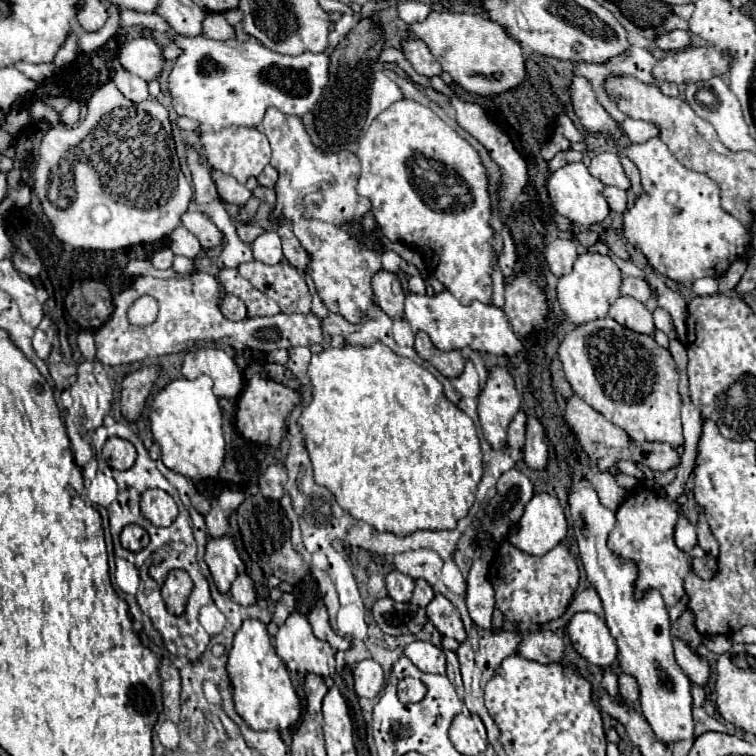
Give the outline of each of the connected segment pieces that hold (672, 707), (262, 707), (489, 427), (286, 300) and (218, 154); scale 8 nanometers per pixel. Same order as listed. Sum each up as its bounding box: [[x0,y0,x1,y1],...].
[[569,478,693,742],[227,618,301,730],[477,366,521,448],[237,260,311,314],[201,126,271,184]]

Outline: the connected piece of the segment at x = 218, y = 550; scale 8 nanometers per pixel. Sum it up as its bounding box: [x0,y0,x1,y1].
[205,536,245,592]

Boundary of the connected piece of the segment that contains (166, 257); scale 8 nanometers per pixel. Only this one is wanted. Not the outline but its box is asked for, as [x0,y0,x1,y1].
[151,248,173,270]

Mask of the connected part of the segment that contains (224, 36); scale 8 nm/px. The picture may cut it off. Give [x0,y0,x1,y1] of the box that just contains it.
[203,14,235,40]

